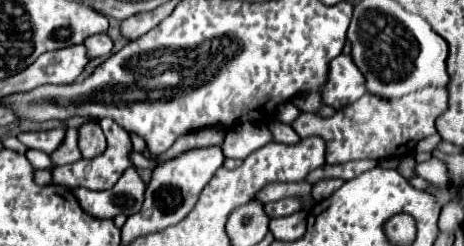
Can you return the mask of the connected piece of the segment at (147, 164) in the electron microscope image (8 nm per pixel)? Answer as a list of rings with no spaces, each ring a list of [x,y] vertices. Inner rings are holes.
[[[132,151],[130,157],[132,157],[132,163],[134,163],[136,169],[154,169],[154,167],[158,167],[158,163],[150,161],[150,157],[140,155],[140,153],[136,153],[136,151]]]

